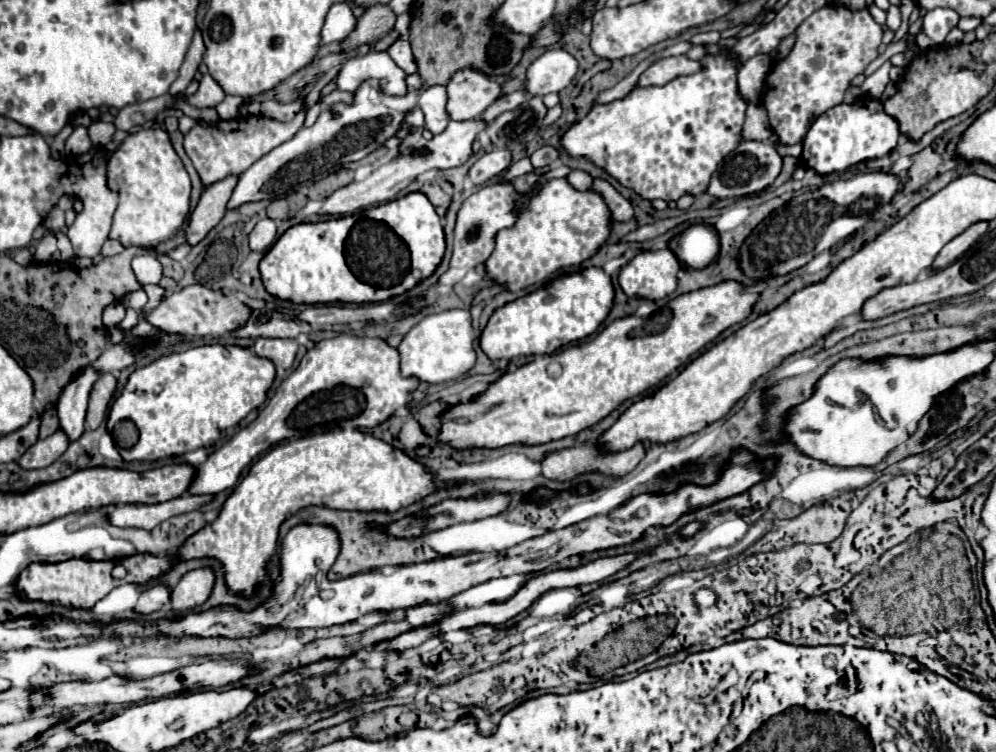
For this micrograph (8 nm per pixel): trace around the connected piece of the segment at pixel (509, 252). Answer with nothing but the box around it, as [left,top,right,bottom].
[484,177,612,293]

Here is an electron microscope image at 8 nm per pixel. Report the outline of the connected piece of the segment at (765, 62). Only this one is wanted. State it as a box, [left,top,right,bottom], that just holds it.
[738,55,770,103]

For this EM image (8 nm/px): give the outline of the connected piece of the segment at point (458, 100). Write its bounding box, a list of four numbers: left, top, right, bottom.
[448,71,504,119]

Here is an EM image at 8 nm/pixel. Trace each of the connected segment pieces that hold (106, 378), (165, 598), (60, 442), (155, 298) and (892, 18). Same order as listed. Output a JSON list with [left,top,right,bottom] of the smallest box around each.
[[86,375,116,429],[134,583,170,615],[18,431,70,469],[142,285,164,313],[886,5,902,31]]

